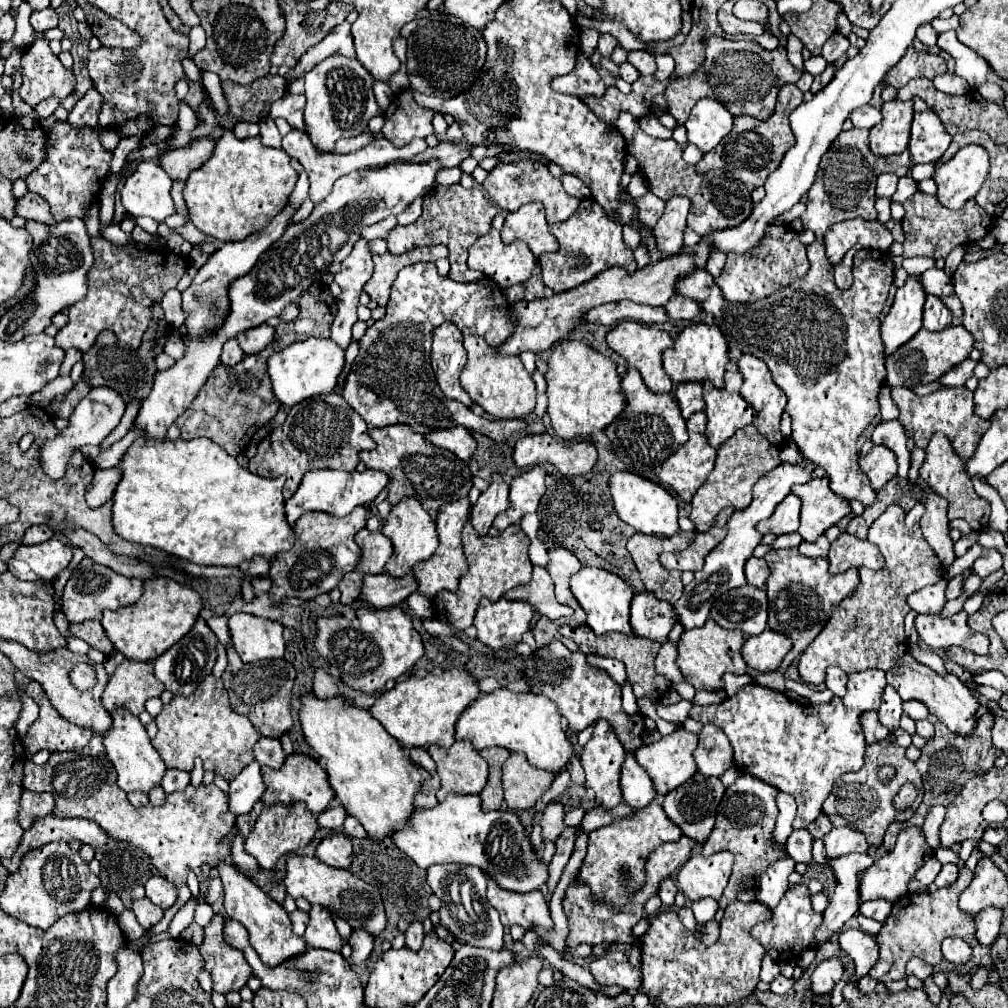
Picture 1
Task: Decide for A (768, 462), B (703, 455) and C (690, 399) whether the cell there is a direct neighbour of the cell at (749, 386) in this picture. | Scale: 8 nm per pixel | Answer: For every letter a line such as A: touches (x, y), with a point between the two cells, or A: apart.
A: touches (765, 435)
B: apart
C: apart

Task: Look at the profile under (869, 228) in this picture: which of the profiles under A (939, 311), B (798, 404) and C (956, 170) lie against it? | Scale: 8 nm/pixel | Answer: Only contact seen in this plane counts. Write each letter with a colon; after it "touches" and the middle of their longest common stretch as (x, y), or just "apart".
A: apart
B: touches (825, 253)
C: apart

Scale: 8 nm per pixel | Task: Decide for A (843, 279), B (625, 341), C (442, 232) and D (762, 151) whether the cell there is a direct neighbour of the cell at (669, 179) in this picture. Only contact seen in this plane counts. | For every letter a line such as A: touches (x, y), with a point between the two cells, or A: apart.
A: apart
B: apart
C: apart
D: touches (724, 171)

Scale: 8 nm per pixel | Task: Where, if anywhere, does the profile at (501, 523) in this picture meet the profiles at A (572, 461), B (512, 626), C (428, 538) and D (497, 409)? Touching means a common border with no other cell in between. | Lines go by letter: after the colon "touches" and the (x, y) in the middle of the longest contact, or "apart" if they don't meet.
A: touches (532, 466)
B: apart
C: apart
D: apart

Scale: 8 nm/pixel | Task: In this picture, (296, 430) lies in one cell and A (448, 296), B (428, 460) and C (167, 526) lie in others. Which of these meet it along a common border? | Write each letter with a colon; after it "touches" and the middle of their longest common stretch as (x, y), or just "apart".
A: touches (353, 409)
B: touches (368, 449)
C: touches (283, 485)

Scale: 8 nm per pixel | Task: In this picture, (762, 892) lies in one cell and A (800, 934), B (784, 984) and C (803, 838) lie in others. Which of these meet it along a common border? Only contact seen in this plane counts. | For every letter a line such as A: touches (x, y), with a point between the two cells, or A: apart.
A: touches (779, 899)
B: apart
C: touches (792, 858)

